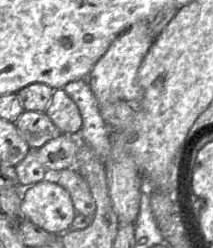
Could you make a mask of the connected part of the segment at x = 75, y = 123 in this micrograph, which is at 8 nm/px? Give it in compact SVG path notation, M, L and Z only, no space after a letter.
M63 88L54 89L46 113L62 134L79 135L83 126L82 115Z

